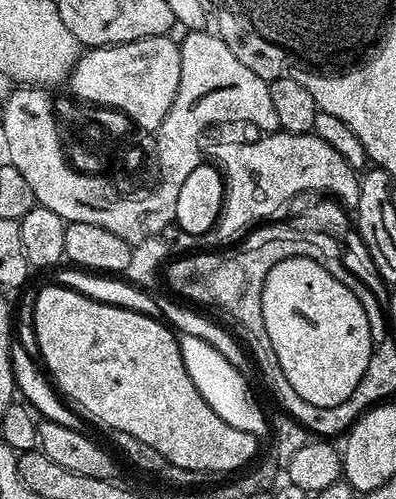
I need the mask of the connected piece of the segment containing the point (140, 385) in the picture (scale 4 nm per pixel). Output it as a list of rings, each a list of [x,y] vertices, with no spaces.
[[[52,286],[43,288],[33,303],[33,331],[37,334],[37,347],[41,350],[39,359],[48,378],[70,404],[80,408],[90,420],[93,418],[109,427],[110,432],[131,433],[131,437],[158,451],[166,464],[173,466],[174,463],[185,471],[237,473],[244,463],[254,462],[253,454],[257,451],[259,439],[243,429],[235,429],[211,409],[188,376],[178,336],[160,318],[127,307],[100,303],[69,287]]]

